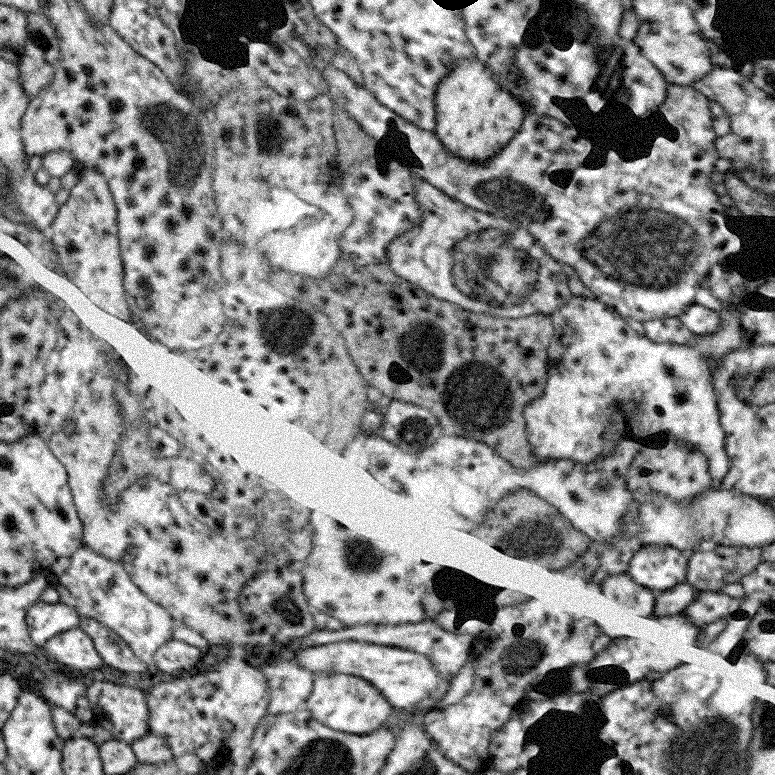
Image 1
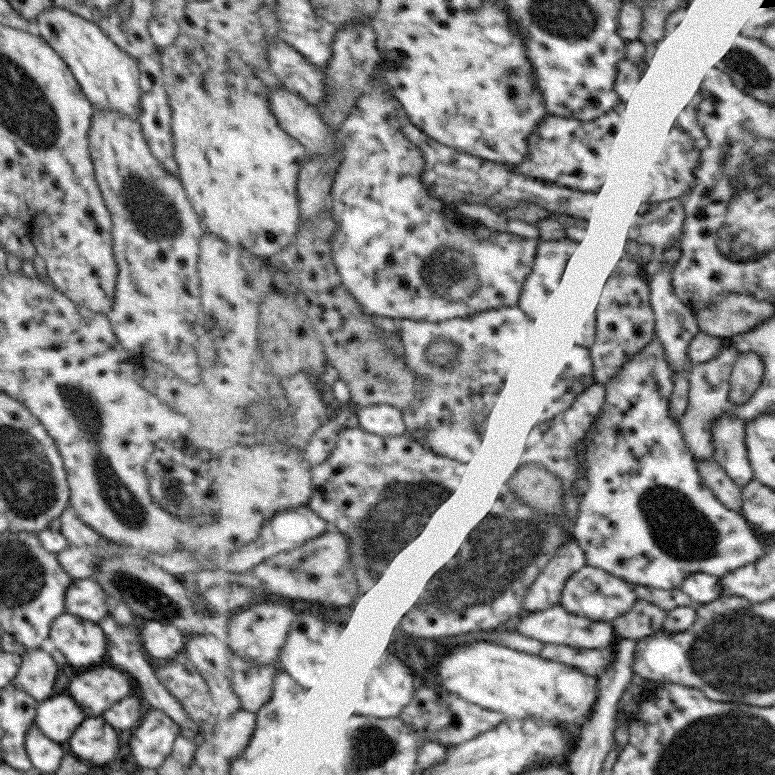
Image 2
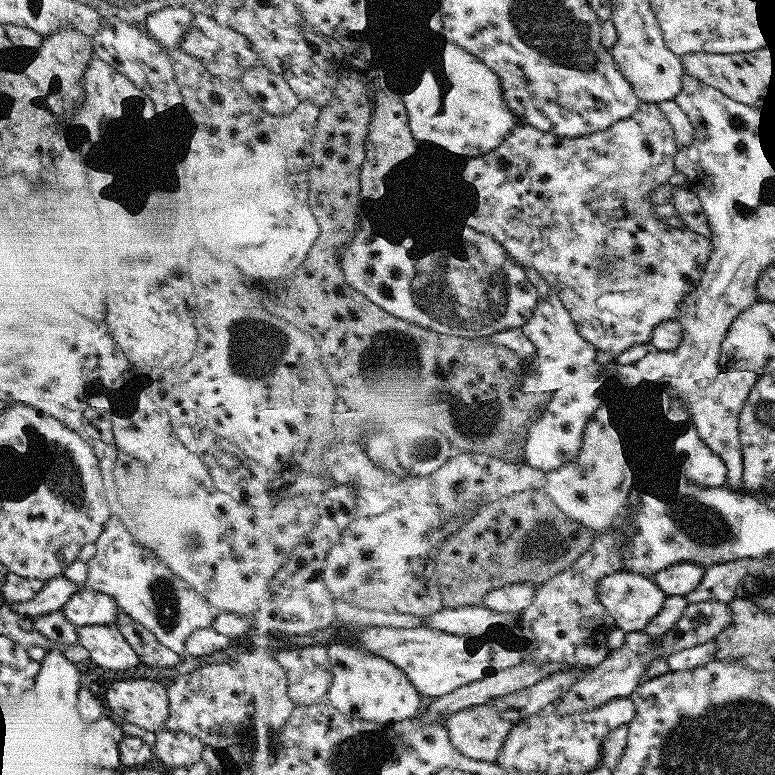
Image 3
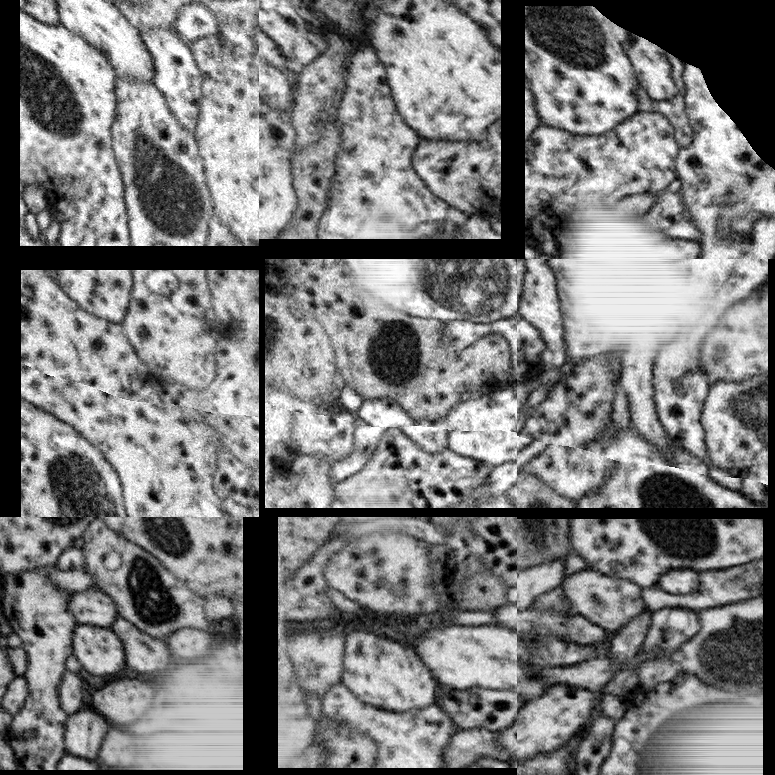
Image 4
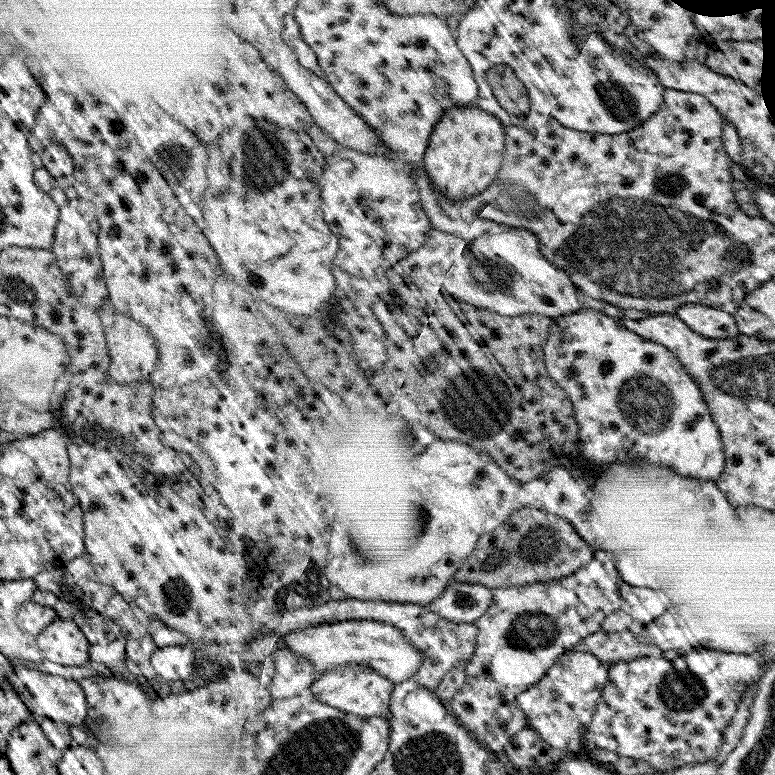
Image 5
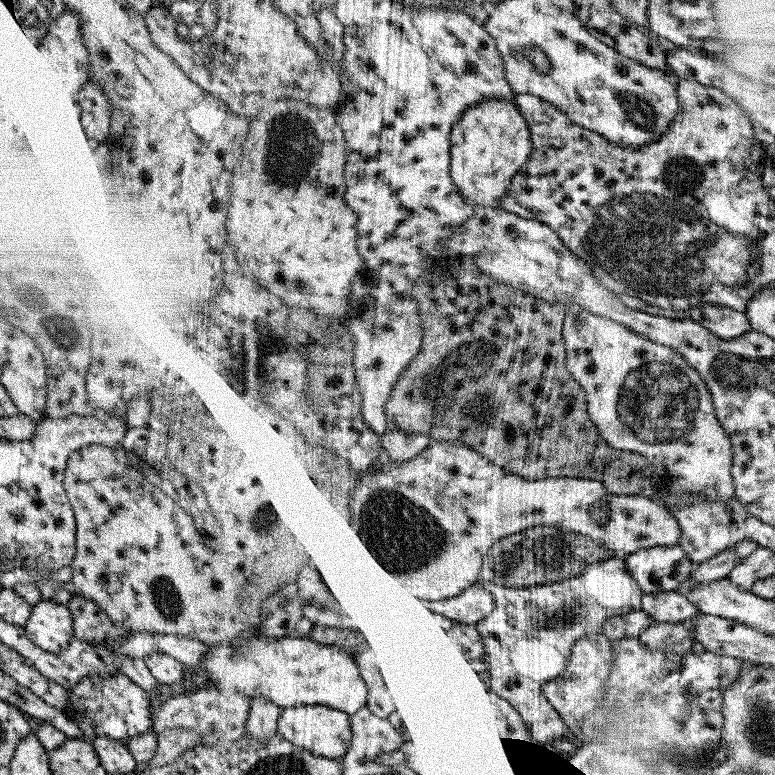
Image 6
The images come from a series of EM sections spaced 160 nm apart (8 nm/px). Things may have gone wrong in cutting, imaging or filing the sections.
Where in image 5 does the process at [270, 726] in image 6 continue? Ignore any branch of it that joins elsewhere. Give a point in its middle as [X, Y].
[295, 673]

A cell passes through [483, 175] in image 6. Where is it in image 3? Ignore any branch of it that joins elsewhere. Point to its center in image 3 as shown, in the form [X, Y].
[458, 110]

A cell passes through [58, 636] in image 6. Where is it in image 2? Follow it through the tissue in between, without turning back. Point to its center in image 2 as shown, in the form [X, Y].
[83, 644]

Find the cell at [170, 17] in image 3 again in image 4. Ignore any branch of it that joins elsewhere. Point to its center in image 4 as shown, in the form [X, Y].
[194, 21]

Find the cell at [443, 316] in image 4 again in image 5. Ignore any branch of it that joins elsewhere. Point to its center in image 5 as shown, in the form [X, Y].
[488, 265]

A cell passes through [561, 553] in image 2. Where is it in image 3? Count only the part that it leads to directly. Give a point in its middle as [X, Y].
[514, 598]

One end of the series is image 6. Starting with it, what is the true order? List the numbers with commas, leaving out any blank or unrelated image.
6, 5, 1, 3, 4, 2

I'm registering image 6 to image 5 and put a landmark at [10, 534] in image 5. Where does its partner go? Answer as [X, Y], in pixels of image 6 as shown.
[2, 532]

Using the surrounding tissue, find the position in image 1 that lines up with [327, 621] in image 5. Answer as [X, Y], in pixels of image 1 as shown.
[314, 645]

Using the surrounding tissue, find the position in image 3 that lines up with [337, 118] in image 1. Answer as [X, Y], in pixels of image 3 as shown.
[312, 130]

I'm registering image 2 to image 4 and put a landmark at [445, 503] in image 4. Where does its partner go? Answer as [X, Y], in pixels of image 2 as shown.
[407, 500]

